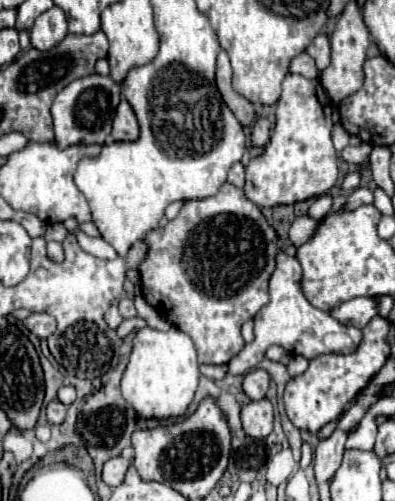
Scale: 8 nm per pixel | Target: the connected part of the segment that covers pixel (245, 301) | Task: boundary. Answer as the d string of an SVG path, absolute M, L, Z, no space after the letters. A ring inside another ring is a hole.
M223 183L217 195L187 201L179 215L165 227L151 231L145 237L145 243L149 245L149 255L139 267L145 301L157 309L169 325L185 331L193 339L199 363L229 363L231 357L245 347L241 325L255 317L255 313L269 301L267 287L275 271L275 257L279 253L277 231L267 223L261 209L245 197L243 189Z

